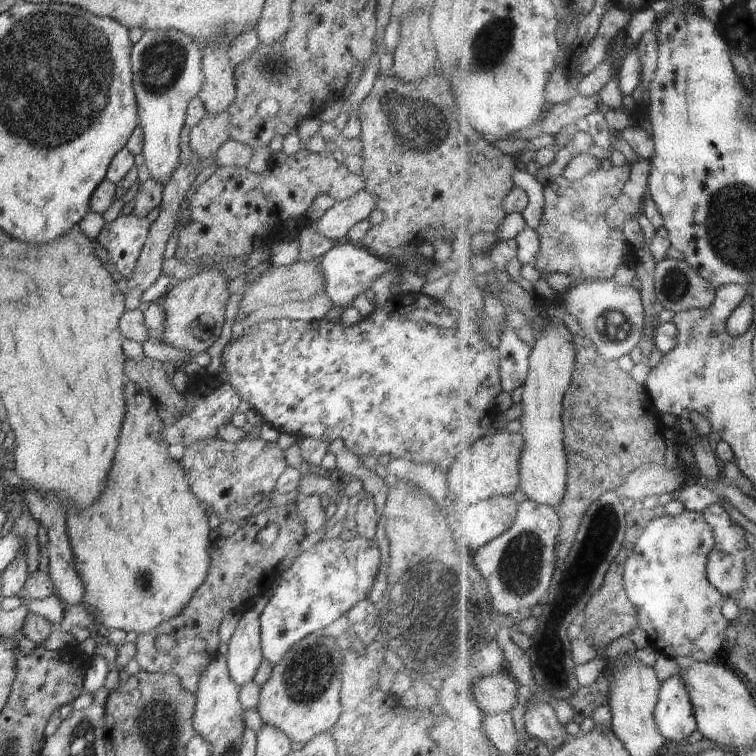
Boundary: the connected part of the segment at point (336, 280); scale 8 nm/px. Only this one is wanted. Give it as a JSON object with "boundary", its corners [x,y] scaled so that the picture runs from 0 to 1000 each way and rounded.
{"boundary":[[[458,320],[458,323],[443,323],[429,339],[423,341],[423,360],[429,365],[429,378],[431,388],[437,393],[439,402],[450,407],[460,407],[474,402],[474,394],[492,373],[509,360],[528,356],[530,353],[519,351],[516,347],[505,344],[504,340],[489,335],[481,325]]]}

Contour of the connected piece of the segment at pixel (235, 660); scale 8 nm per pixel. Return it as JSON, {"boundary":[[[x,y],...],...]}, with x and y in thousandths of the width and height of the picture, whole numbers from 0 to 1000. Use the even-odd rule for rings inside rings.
{"boundary":[[[328,802],[320,811],[320,817],[315,820],[315,828],[302,849],[302,862],[298,866],[300,874],[300,884],[307,897],[307,902],[313,909],[323,907],[328,902],[336,899],[341,881],[347,878],[348,868],[345,864],[345,825],[343,817],[345,812],[339,810],[332,802]]]}

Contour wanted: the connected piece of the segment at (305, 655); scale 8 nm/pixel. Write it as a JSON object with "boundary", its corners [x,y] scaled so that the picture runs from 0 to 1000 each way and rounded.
{"boundary":[[[423,836],[392,849],[361,881],[358,896],[345,907],[340,940],[348,958],[373,966],[390,987],[407,984],[415,974],[439,966],[451,946],[452,856],[450,847]]]}

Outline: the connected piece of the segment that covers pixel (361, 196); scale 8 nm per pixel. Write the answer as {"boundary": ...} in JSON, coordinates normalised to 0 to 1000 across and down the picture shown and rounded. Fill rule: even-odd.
{"boundary":[[[481,250],[452,267],[446,267],[417,294],[421,310],[442,320],[452,317],[468,296],[487,290],[489,280],[497,276],[497,265],[497,257],[489,257]]]}

